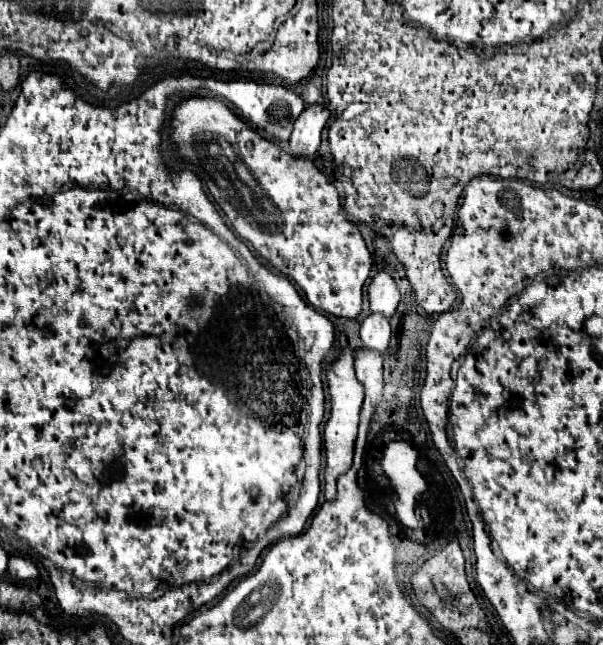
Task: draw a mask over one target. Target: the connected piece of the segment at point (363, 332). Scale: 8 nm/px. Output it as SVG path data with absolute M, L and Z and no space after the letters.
M370 314L360 326L360 338L364 348L384 354L390 340L390 324L382 314Z

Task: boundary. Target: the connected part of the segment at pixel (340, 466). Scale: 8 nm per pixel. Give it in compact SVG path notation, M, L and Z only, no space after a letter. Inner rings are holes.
M344 350L338 360L334 360L328 370L328 388L330 388L330 418L324 426L324 454L326 454L326 470L324 470L324 494L326 500L334 500L336 496L336 478L344 474L354 456L354 444L358 434L358 422L360 422L360 408L364 400L364 388L358 382L354 374L354 356L350 350Z

